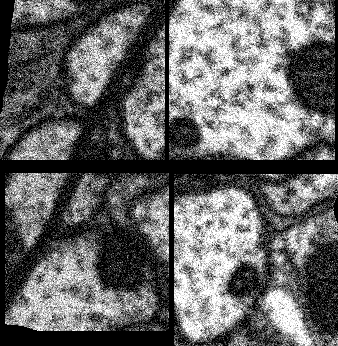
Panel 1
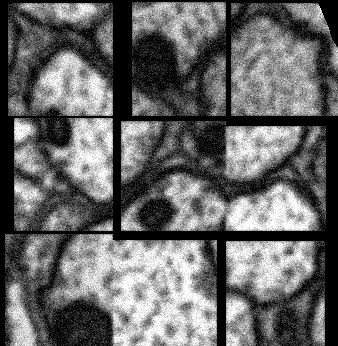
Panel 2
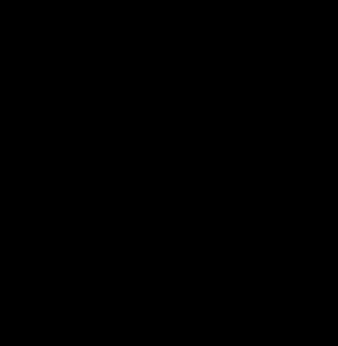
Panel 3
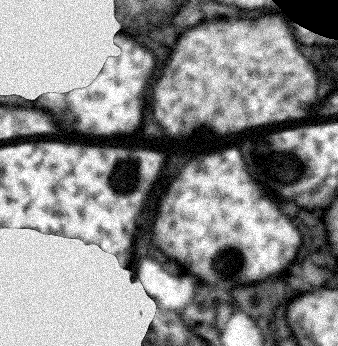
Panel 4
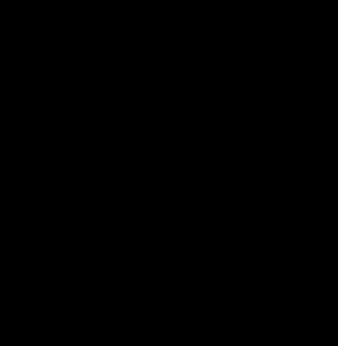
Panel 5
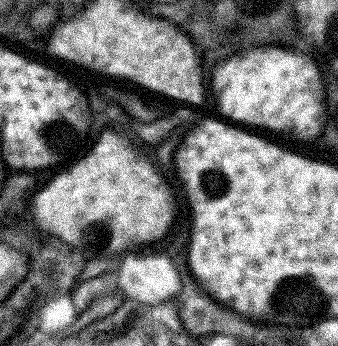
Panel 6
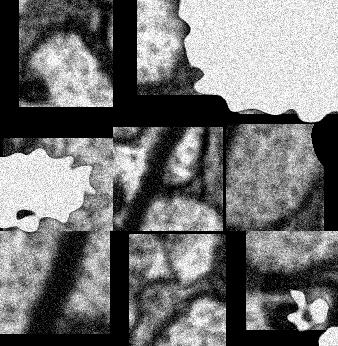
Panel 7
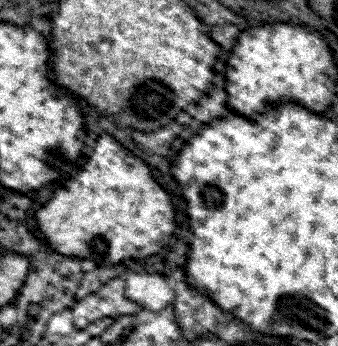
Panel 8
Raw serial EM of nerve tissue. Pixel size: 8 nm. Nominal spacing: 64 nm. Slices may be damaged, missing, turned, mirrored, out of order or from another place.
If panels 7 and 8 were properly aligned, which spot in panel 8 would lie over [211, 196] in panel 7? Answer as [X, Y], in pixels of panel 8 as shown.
[49, 11]

